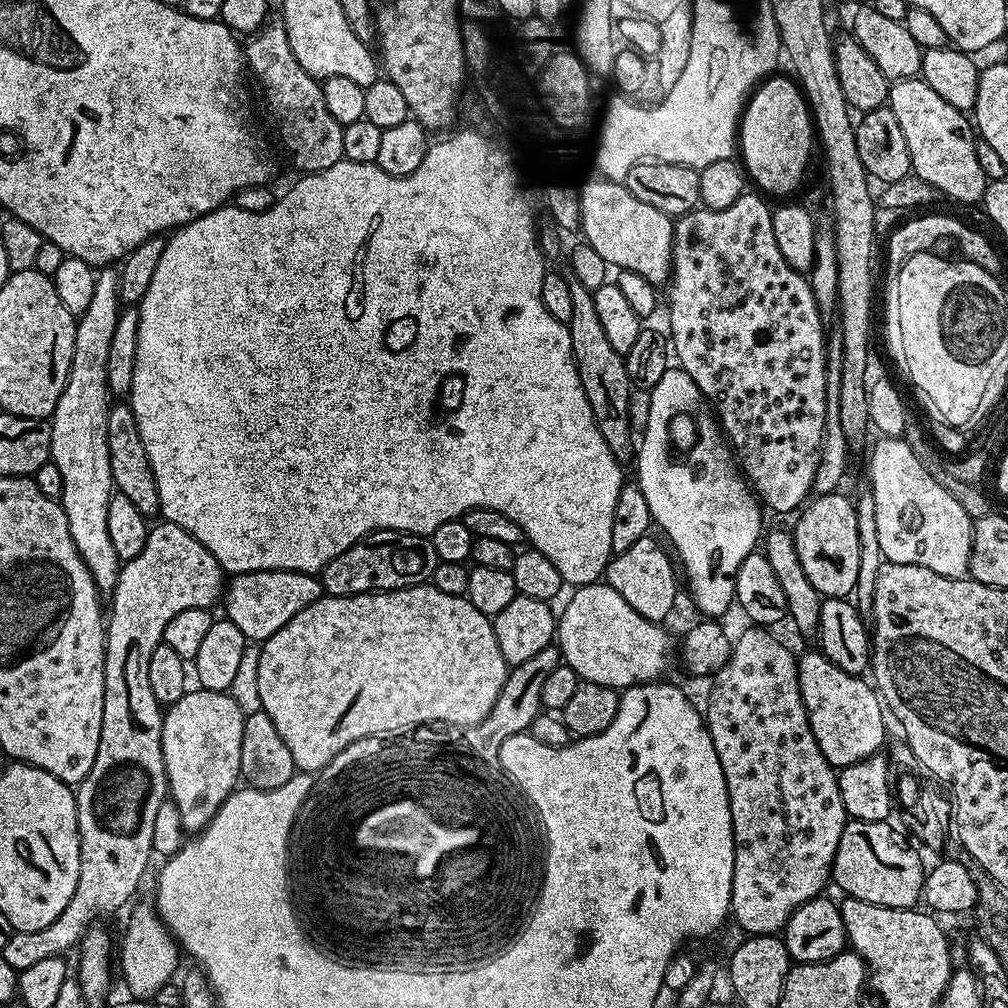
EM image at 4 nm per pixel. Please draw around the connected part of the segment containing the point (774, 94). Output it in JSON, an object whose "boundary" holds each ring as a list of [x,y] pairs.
{"boundary":[[[773,75],[753,91],[738,129],[738,148],[744,151],[743,167],[761,193],[784,196],[800,184],[814,144],[814,121],[804,93],[795,79]]]}

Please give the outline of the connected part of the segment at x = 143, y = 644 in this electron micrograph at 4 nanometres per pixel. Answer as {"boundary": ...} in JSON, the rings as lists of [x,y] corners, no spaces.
{"boundary":[[[164,520],[163,522],[156,522],[151,525],[148,529],[148,537],[146,538],[146,546],[142,546],[142,550],[134,558],[123,561],[120,565],[120,573],[118,574],[118,582],[114,586],[114,590],[110,593],[110,600],[112,600],[112,609],[109,607],[106,612],[106,631],[104,634],[104,705],[102,706],[102,738],[98,738],[98,755],[94,758],[94,766],[90,766],[90,774],[86,774],[86,778],[78,785],[75,789],[74,795],[76,797],[76,821],[78,822],[78,830],[80,831],[80,877],[78,878],[78,886],[76,887],[76,893],[74,898],[70,898],[70,902],[66,906],[66,910],[62,910],[62,914],[54,922],[50,922],[50,926],[46,926],[42,930],[34,930],[33,932],[17,932],[13,931],[10,942],[6,942],[6,946],[2,950],[2,955],[6,958],[6,962],[11,968],[16,969],[17,973],[22,970],[26,970],[26,966],[35,966],[37,962],[42,962],[45,958],[50,958],[51,956],[64,956],[68,954],[68,951],[75,949],[81,938],[86,934],[86,930],[90,927],[93,927],[97,923],[96,920],[99,916],[108,916],[111,912],[116,912],[132,895],[136,892],[136,887],[140,884],[140,879],[144,876],[144,871],[148,868],[148,859],[152,856],[152,839],[156,836],[156,819],[160,816],[160,807],[163,806],[164,800],[166,804],[166,797],[168,796],[168,779],[166,778],[166,766],[164,765],[164,759],[162,758],[162,722],[164,721],[164,712],[162,711],[162,705],[158,702],[158,698],[154,698],[154,689],[150,687],[150,654],[154,654],[154,650],[158,647],[164,639],[164,631],[166,630],[166,625],[170,623],[170,618],[174,618],[174,614],[182,614],[182,610],[190,610],[191,608],[206,608],[211,609],[213,607],[212,603],[219,601],[221,599],[222,593],[226,588],[226,573],[223,568],[221,568],[218,561],[214,558],[214,554],[210,554],[210,550],[206,550],[206,546],[202,546],[202,542],[198,542],[198,538],[194,538],[190,534],[186,534],[186,530],[182,530],[182,526],[178,526],[174,522],[169,520]]]}

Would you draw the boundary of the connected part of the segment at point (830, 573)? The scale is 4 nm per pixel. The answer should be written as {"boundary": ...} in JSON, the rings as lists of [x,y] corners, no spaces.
{"boundary":[[[837,490],[809,499],[795,517],[798,562],[802,562],[806,578],[810,578],[810,586],[814,586],[814,590],[818,590],[824,598],[851,597],[858,582],[860,535],[856,506],[852,496],[843,496],[842,493],[843,491]]]}

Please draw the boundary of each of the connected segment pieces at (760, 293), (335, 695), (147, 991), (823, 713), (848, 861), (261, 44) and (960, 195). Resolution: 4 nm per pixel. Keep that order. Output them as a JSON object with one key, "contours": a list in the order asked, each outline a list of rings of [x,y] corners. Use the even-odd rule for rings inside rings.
{"contours":[[[[748,190],[738,198],[738,202],[726,206],[726,210],[710,210],[701,206],[675,221],[672,234],[672,275],[666,288],[668,291],[668,328],[672,331],[670,348],[673,353],[676,351],[676,356],[680,359],[677,360],[678,367],[686,374],[690,374],[690,378],[694,378],[698,390],[708,401],[735,459],[753,493],[758,497],[759,503],[765,509],[773,508],[776,512],[793,511],[792,513],[795,513],[813,495],[815,474],[818,472],[821,448],[825,440],[826,380],[830,371],[828,352],[824,349],[826,320],[819,312],[818,302],[815,301],[809,277],[803,272],[794,270],[794,266],[790,266],[790,262],[786,262],[786,258],[782,258],[782,250],[778,250],[778,242],[774,238],[773,209],[768,208],[767,202],[763,199],[767,200],[763,195]]],[[[431,583],[416,584],[413,588],[399,588],[393,592],[363,592],[357,596],[321,595],[306,610],[294,614],[278,634],[259,645],[258,658],[258,695],[262,697],[262,710],[270,714],[274,726],[282,742],[286,742],[290,754],[294,757],[297,769],[304,774],[315,774],[333,763],[336,755],[355,740],[367,736],[388,736],[389,734],[404,734],[416,730],[419,724],[462,724],[473,726],[483,722],[490,714],[495,699],[501,693],[503,684],[510,671],[509,664],[502,658],[502,650],[498,650],[498,638],[494,638],[492,621],[482,614],[468,600],[467,596],[442,594],[442,590],[433,588]]],[[[151,903],[138,905],[124,928],[124,941],[118,944],[118,968],[124,971],[124,980],[132,991],[129,993],[136,998],[155,997],[160,987],[177,975],[180,956],[175,935],[169,932],[155,907]]],[[[819,650],[801,655],[798,667],[800,693],[806,706],[810,730],[832,767],[837,770],[849,768],[851,764],[877,755],[885,747],[886,712],[875,687],[867,679],[864,681],[860,676],[846,674],[846,670],[834,666],[834,662],[830,662]]],[[[849,819],[838,842],[838,854],[834,854],[833,885],[837,884],[845,897],[879,904],[881,908],[916,908],[924,894],[926,864],[908,845],[900,832],[882,820]]],[[[265,23],[255,34],[247,37],[243,45],[246,68],[256,75],[260,88],[264,91],[264,100],[276,119],[276,128],[280,131],[280,140],[301,173],[321,172],[344,159],[342,150],[342,134],[344,125],[339,124],[330,110],[326,110],[326,98],[322,98],[321,81],[310,75],[302,66],[298,66],[298,58],[294,58],[294,50],[290,50],[290,38],[286,38],[283,23]]],[[[922,78],[895,81],[888,89],[886,104],[894,118],[898,118],[898,126],[902,126],[912,159],[912,172],[930,182],[937,193],[944,195],[945,192],[952,200],[979,205],[989,179],[982,166],[978,166],[973,121],[965,113],[954,110],[954,106],[945,102],[935,90],[930,90]]]]}

